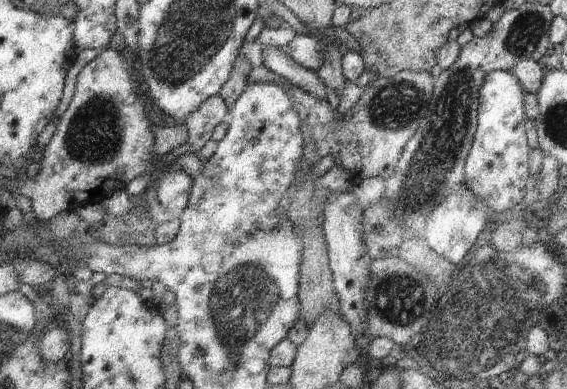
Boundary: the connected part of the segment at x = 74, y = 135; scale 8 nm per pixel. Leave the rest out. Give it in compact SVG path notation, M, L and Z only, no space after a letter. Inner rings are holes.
M103 49L80 71L71 103L56 121L56 131L43 150L41 169L36 174L38 192L36 196L32 196L32 206L38 218L50 220L62 210L77 212L87 204L101 203L116 192L125 191L134 178L147 177L146 170L155 153L156 138L144 110L144 103L139 102L137 84L132 80L126 66L122 54L118 54L116 50Z

